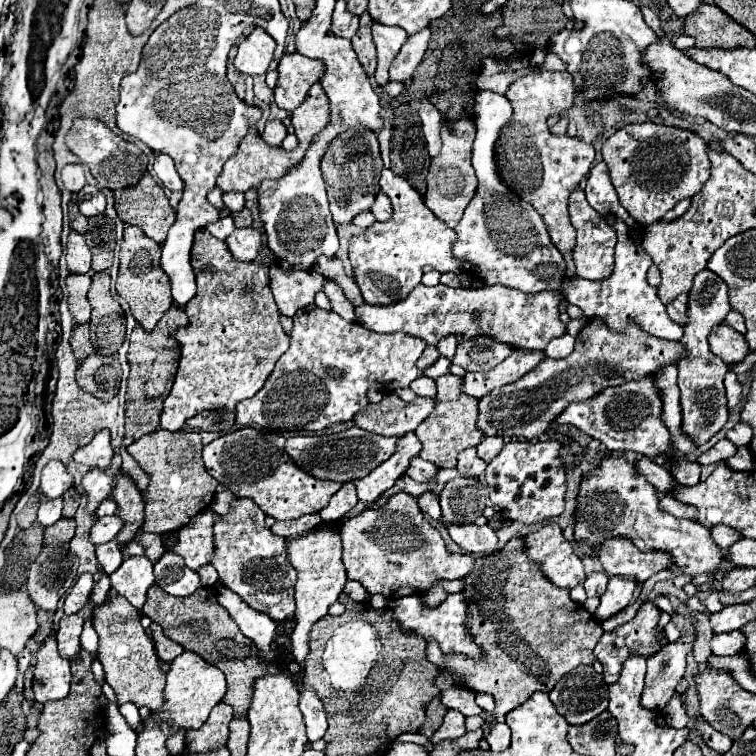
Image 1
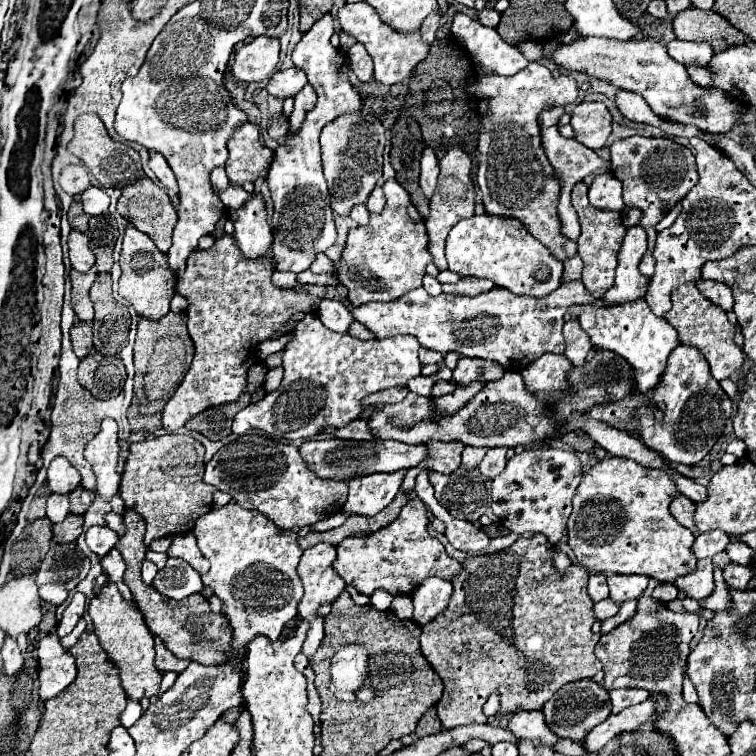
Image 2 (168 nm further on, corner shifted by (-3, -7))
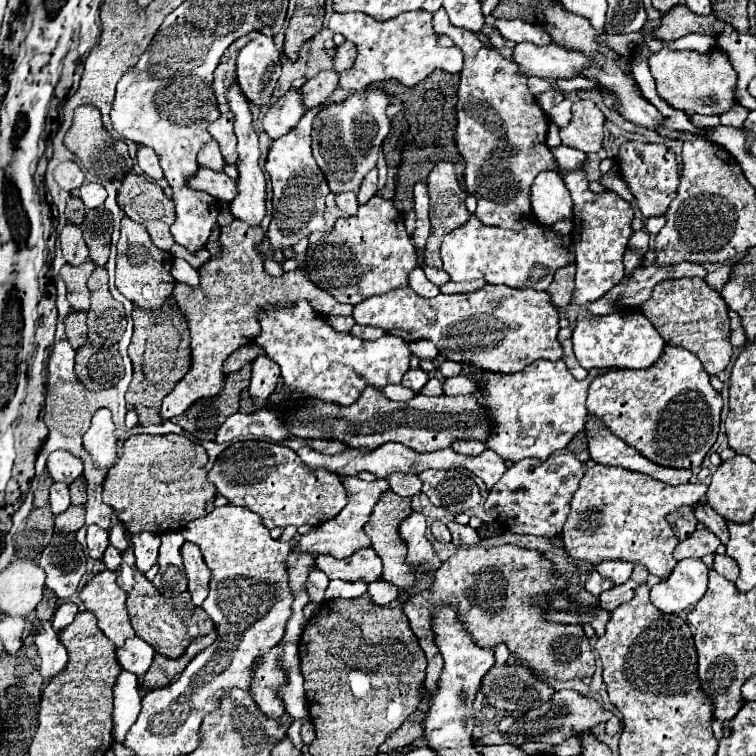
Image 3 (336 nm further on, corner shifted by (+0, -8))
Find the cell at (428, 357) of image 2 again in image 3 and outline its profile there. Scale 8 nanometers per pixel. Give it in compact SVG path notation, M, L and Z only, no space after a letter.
M415 340L415 342L411 342L409 344L411 346L411 352L419 358L419 360L435 360L437 358L437 348L431 344L431 342L427 342L427 340Z

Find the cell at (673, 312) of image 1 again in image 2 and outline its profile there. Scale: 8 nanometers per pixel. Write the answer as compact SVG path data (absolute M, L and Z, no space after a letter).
M692 281L676 287L670 293L670 299L672 299L672 309L668 313L664 313L662 317L678 331L680 343L696 347L706 357L714 379L718 379L718 381L728 379L730 373L742 365L744 351L734 343L734 327L726 319L726 313L716 303L706 299L698 291L696 283L692 283Z

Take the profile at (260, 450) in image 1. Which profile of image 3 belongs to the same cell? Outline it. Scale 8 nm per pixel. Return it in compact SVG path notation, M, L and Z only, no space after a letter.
M235 442L225 448L213 468L207 474L207 480L225 496L233 506L247 508L261 516L263 526L301 526L313 524L319 526L335 518L347 504L347 492L335 472L309 468L303 460L287 446L273 442Z

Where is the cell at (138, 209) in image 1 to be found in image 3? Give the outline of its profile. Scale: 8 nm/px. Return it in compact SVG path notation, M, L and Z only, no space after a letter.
M129 174L129 176L123 180L123 184L121 184L119 192L117 192L117 204L119 204L119 208L121 208L131 220L135 220L135 222L139 222L139 224L145 226L145 230L149 232L149 236L151 236L151 240L153 240L153 244L155 244L157 248L161 248L161 250L165 250L165 252L171 250L171 246L175 244L175 240L173 240L169 228L171 228L171 224L173 224L173 220L175 220L175 206L173 206L173 200L169 200L169 198L163 194L161 186L149 182L145 176Z

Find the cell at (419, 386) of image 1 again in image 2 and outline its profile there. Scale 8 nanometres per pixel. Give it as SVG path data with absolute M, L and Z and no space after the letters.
M424 375L414 377L414 379L408 381L408 389L418 393L418 395L424 395L424 397L430 397L432 385L434 385L434 377L424 377Z

